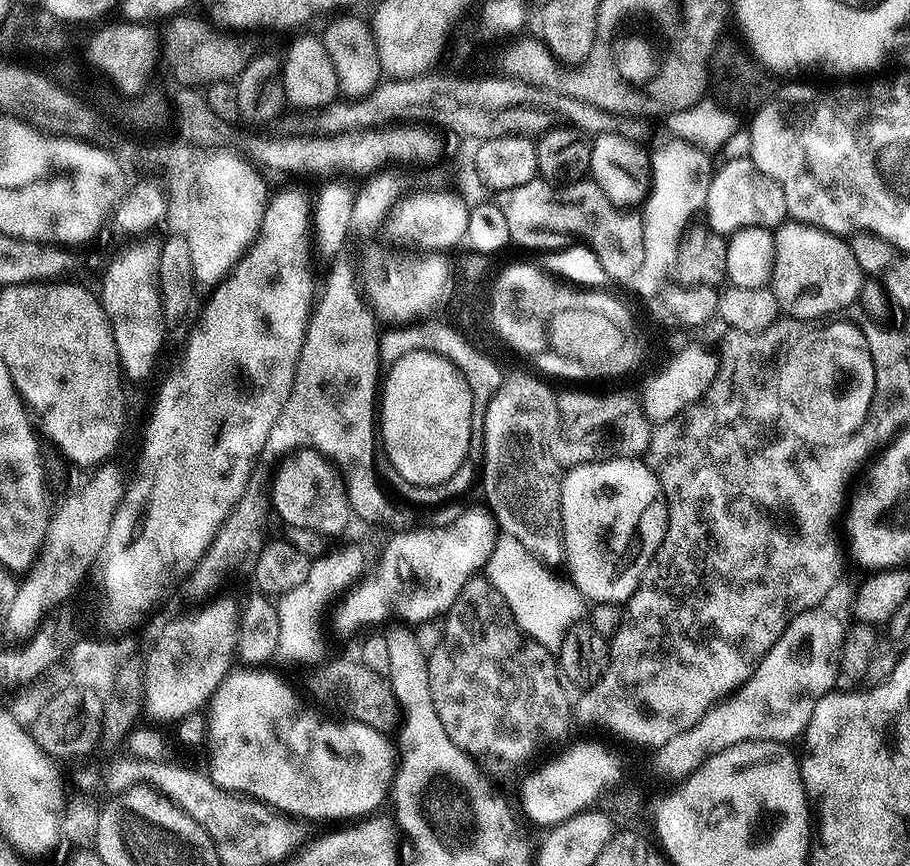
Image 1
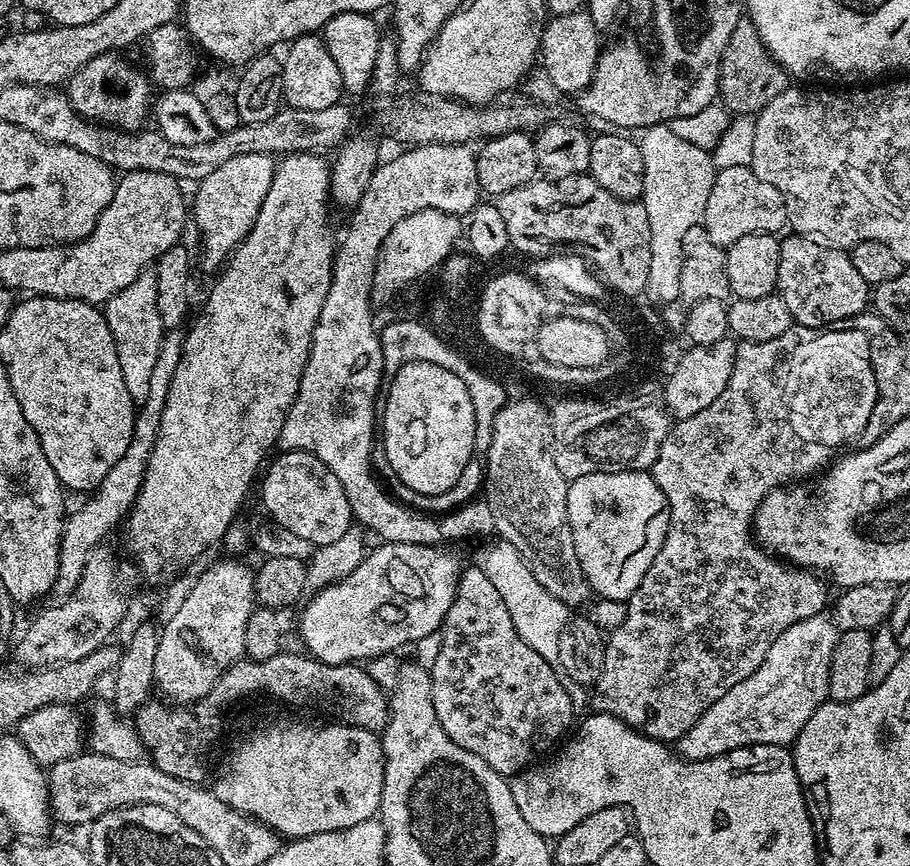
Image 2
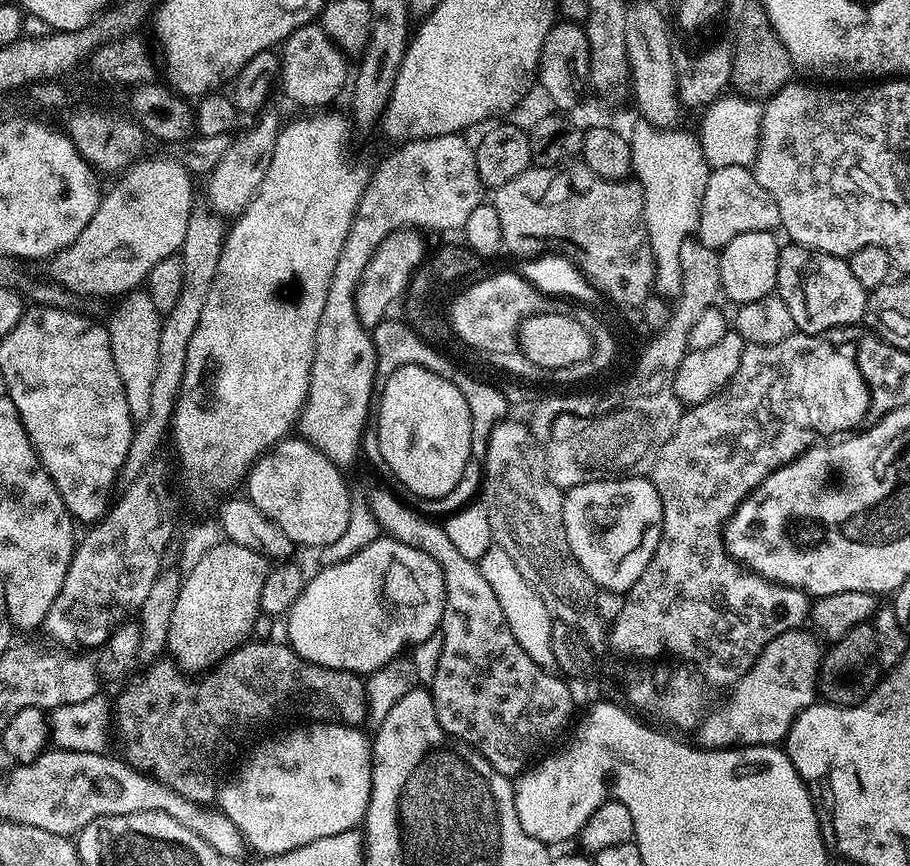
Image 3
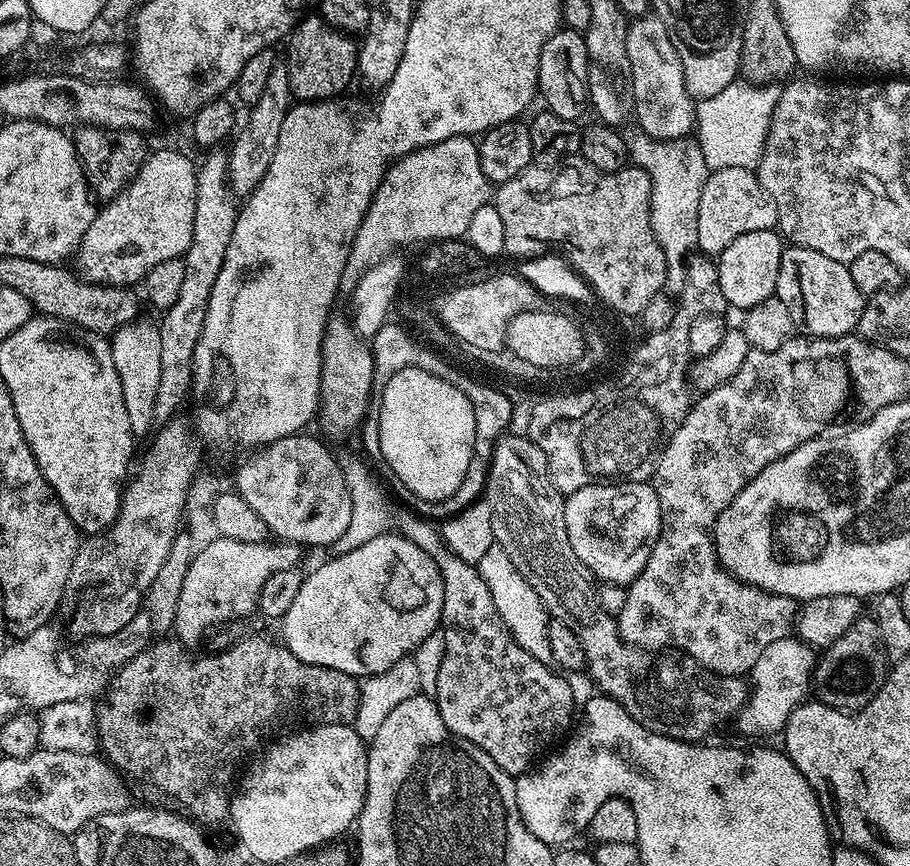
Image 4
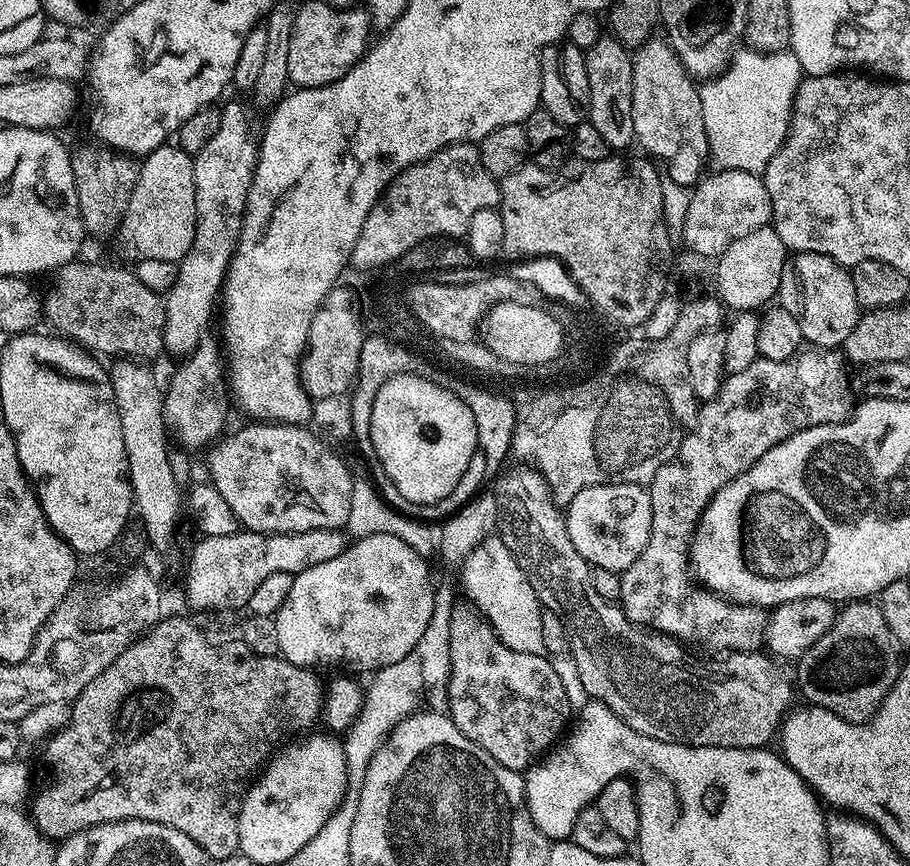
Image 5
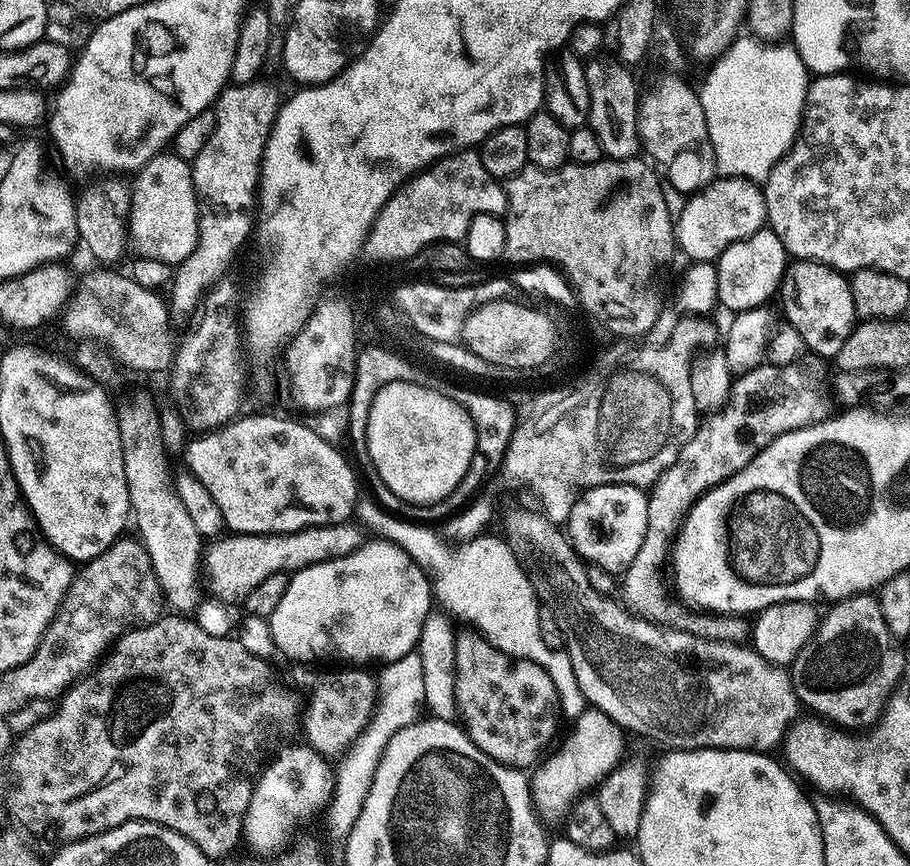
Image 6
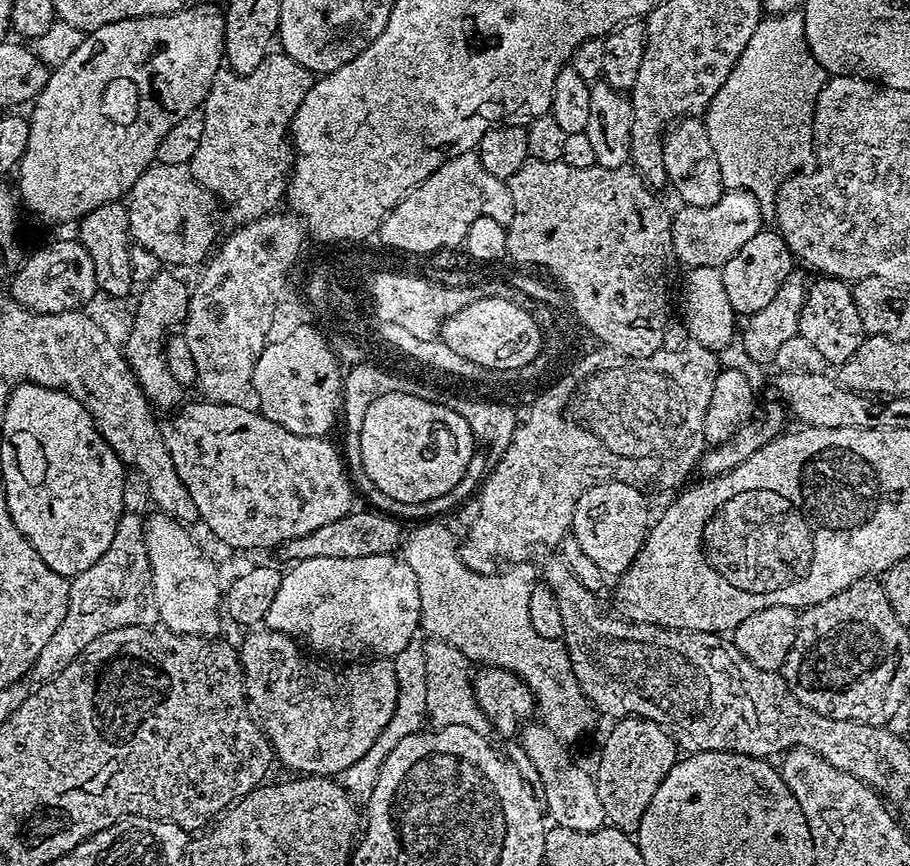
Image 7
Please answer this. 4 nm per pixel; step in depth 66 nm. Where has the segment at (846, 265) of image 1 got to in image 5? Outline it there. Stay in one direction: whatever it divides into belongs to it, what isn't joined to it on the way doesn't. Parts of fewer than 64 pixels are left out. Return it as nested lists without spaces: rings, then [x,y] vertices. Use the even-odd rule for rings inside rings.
[[[798,252],[785,259],[778,304],[794,314],[805,341],[813,349],[819,350],[843,346],[846,338],[850,338],[850,330],[854,330],[862,315],[860,303],[854,294],[851,271],[830,257],[813,252]]]

